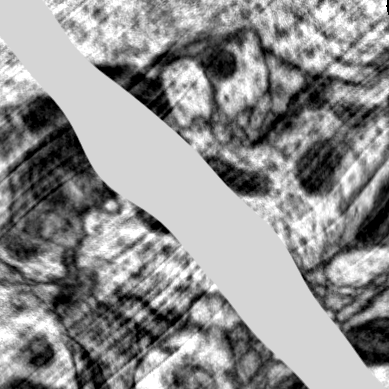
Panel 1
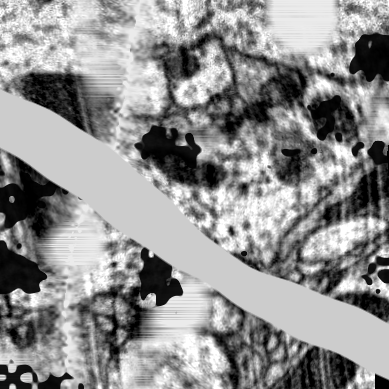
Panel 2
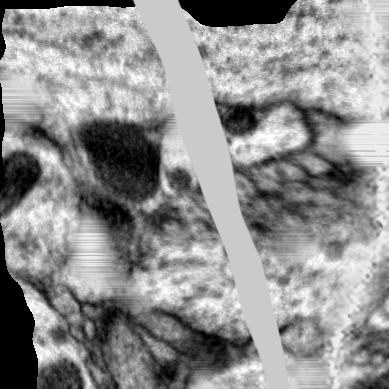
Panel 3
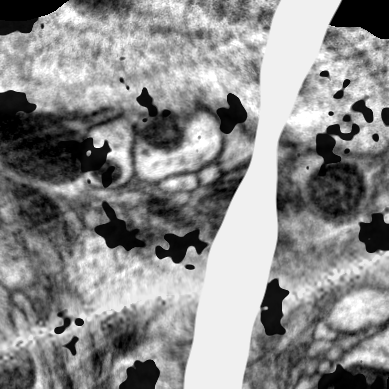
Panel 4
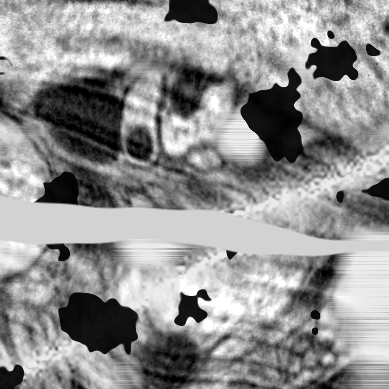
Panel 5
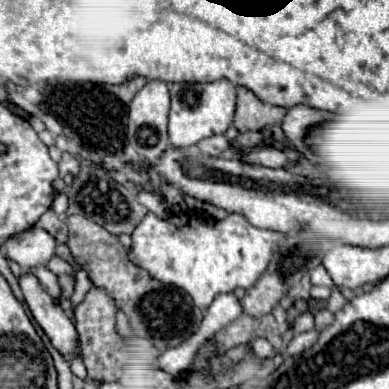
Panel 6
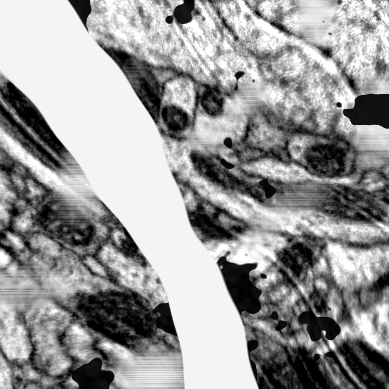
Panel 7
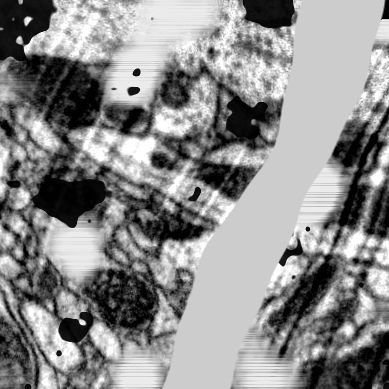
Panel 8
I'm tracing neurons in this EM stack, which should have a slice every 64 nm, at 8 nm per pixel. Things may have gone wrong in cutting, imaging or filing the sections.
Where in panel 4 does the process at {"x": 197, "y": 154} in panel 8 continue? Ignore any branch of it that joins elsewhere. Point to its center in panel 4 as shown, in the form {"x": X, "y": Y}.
{"x": 179, "y": 183}

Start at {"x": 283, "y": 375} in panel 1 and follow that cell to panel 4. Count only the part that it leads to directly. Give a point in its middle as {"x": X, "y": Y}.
{"x": 306, "y": 384}

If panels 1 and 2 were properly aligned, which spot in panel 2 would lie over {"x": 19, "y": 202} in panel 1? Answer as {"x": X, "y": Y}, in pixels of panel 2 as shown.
{"x": 18, "y": 231}

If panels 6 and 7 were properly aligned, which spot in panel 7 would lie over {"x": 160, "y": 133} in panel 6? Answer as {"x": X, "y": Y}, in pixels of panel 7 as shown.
{"x": 187, "y": 123}

